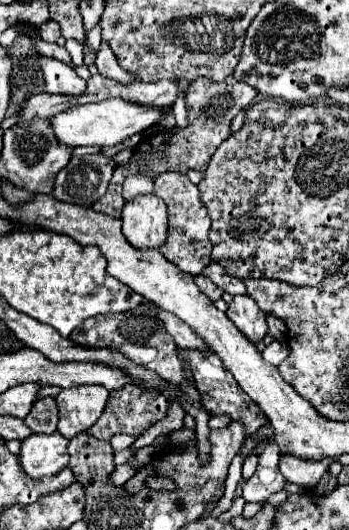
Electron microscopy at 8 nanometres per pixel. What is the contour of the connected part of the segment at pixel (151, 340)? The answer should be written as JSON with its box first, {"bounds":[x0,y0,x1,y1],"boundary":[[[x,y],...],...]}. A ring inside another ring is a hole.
{"bounds":[84,304,184,384],"boundary":[[[138,304],[134,310],[120,312],[120,314],[104,314],[104,316],[94,316],[84,324],[90,332],[88,344],[90,348],[102,348],[110,346],[110,350],[118,350],[120,354],[126,354],[132,362],[138,366],[144,366],[148,370],[154,370],[160,378],[164,378],[170,384],[180,384],[184,378],[178,354],[176,354],[176,342],[162,330],[162,322],[158,322],[158,316],[150,308],[150,304]]]}

